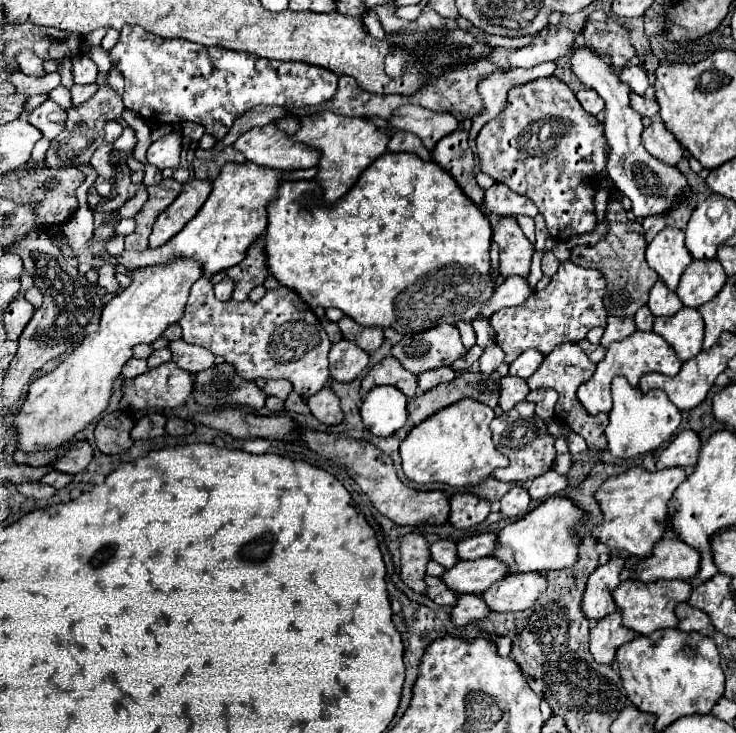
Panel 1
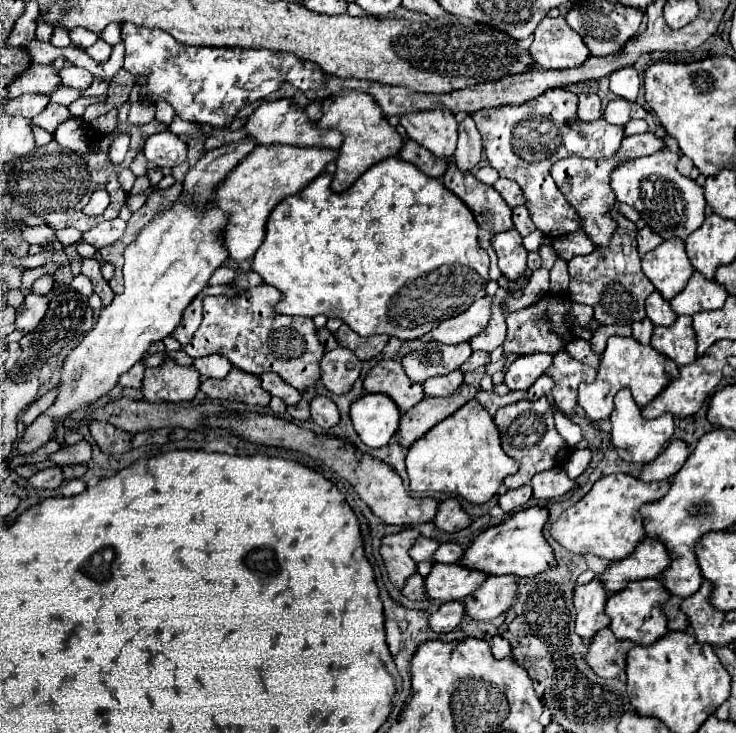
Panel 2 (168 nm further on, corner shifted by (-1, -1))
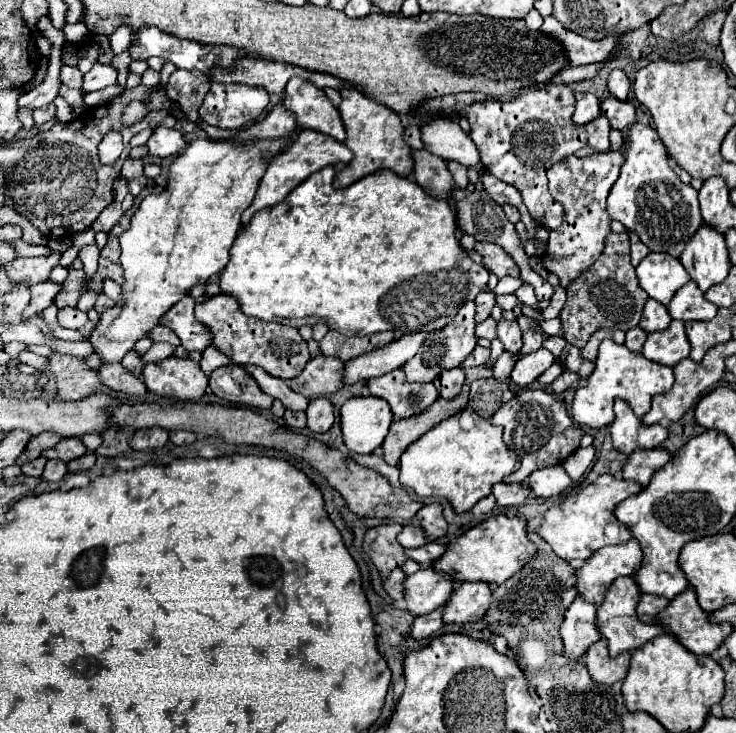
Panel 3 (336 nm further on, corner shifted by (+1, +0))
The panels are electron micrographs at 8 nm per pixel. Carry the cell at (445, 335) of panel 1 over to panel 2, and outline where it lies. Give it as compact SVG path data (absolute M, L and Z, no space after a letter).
M424 342L416 350L402 356L402 366L410 380L422 384L424 380L440 374L458 370L472 350L468 342L462 344L442 344L442 342Z

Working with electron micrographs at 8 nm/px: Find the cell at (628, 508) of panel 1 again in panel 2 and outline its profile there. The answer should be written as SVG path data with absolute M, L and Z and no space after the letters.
M610 474L594 482L592 490L568 508L554 524L552 536L570 552L596 554L606 560L628 558L636 544L644 538L644 520L640 508L648 502L658 502L670 490L670 480L646 484L630 474Z

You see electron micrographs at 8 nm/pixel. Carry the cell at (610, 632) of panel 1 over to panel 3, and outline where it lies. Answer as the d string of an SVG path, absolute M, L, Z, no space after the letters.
M606 639L596 641L586 651L586 669L598 685L614 685L624 679L630 667L630 653L622 653L618 657L610 657L606 649Z

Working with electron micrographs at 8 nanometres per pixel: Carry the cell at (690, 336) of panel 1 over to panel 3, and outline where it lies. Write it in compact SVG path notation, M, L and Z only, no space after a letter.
M672 321L668 329L648 335L642 347L642 355L646 359L668 367L674 367L676 363L686 359L688 353L690 353L690 343L682 321Z

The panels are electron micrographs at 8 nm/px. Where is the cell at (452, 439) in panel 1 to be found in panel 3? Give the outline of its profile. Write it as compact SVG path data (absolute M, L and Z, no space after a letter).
M454 415L446 421L442 421L440 425L436 425L434 429L430 429L428 433L424 433L424 437L414 441L412 447L408 447L402 453L402 457L400 457L400 483L404 487L414 489L414 493L418 497L444 497L450 501L454 513L466 513L480 499L484 499L492 493L492 485L500 483L506 475L514 473L518 467L520 467L520 457L516 457L516 453L512 453L512 449L508 449L504 445L500 427L494 427L490 421L476 417L474 429L462 431L458 425L458 415Z

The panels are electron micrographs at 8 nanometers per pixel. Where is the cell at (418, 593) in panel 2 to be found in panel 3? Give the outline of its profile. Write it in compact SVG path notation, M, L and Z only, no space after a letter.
M394 569L388 579L384 581L384 591L392 597L392 599L402 599L404 597L404 587L402 587L402 581L404 581L404 573L402 569Z

